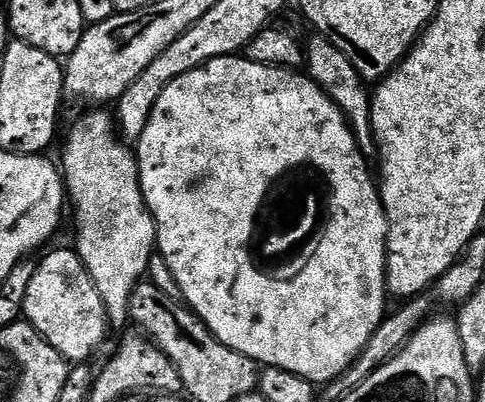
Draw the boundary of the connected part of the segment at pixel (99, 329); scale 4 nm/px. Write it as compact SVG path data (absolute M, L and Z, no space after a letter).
M77 250L49 251L45 252L47 255L42 260L37 260L22 306L24 319L40 332L52 349L62 354L63 359L74 365L82 365L106 339L106 310Z

